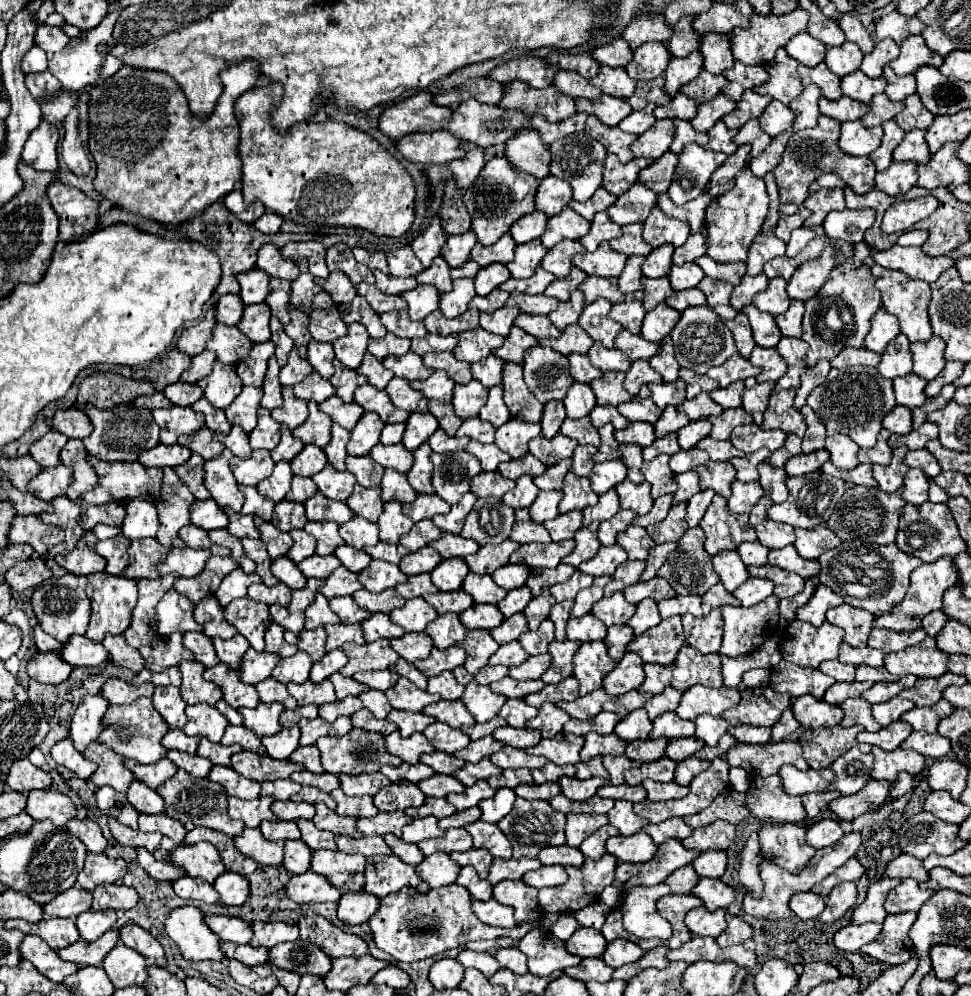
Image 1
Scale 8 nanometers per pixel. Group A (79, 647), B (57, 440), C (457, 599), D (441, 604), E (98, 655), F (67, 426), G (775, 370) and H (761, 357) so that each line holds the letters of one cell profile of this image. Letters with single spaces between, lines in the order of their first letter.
A E
B
C D
F
G H

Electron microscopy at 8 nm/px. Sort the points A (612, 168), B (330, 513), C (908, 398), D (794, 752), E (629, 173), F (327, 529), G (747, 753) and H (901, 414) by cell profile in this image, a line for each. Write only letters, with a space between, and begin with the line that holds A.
A E
B
C
D G
F
H

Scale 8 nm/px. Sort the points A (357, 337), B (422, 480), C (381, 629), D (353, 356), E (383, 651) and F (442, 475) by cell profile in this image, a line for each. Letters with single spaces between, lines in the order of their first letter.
A D
B
C
E
F

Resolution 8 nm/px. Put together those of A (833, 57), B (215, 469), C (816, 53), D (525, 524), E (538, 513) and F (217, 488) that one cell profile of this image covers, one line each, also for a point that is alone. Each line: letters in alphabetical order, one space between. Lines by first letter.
A
B F
C
D
E

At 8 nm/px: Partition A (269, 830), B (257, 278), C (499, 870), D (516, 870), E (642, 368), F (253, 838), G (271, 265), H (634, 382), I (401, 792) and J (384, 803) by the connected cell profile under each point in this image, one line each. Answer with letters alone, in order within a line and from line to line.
A
B
C D
E H
F
G
I J

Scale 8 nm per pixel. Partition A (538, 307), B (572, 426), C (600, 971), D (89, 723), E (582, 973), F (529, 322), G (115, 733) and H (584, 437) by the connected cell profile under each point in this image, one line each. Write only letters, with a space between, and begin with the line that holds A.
A
B H
C E
D
F
G

